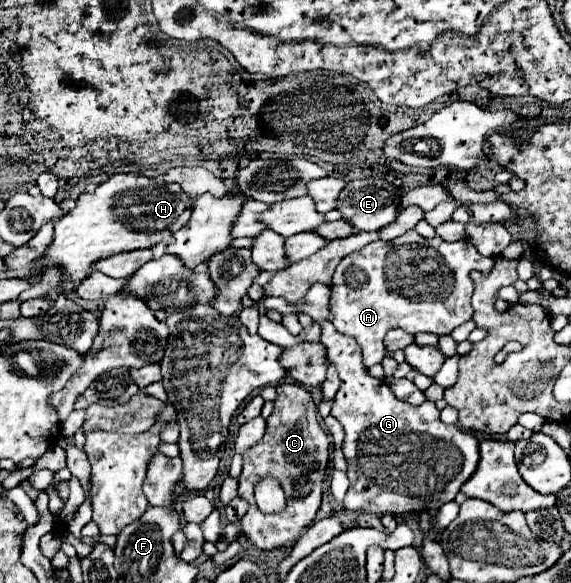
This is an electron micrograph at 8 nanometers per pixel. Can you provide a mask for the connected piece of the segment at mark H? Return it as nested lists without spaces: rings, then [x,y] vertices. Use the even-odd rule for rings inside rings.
[[[136,173],[112,175],[108,181],[98,185],[94,193],[82,193],[76,201],[76,207],[54,223],[54,239],[48,245],[46,253],[32,265],[32,269],[38,273],[44,273],[48,267],[60,267],[62,269],[62,291],[72,293],[92,273],[92,265],[96,261],[118,255],[118,253],[134,251],[134,249],[154,247],[158,241],[166,239],[168,231],[170,233],[178,231],[188,221],[190,211],[192,211],[192,199],[184,191],[180,191],[176,183],[152,185],[152,179],[144,175],[136,175]]]

